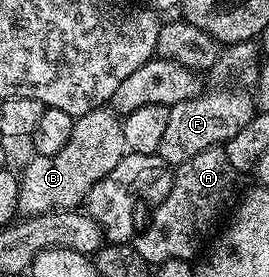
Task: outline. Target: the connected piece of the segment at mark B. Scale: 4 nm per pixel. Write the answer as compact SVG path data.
M99 108L74 119L72 136L56 156L34 154L31 162L20 170L20 204L23 215L50 214L54 210L81 207L89 192L128 153L124 144L122 118L113 109Z

